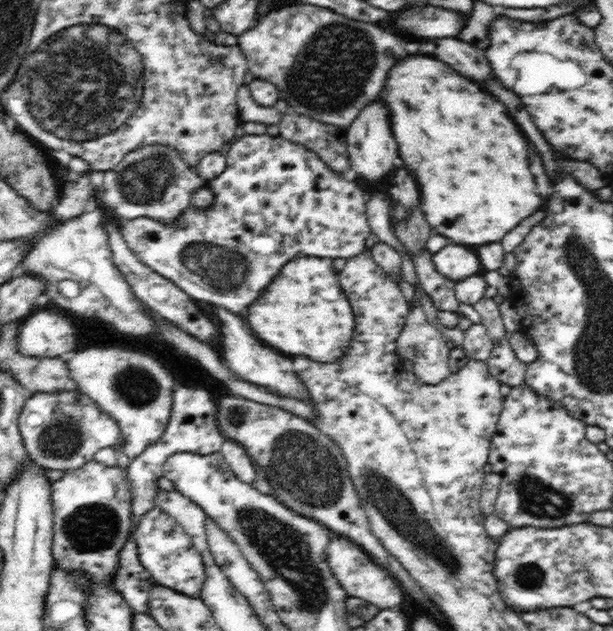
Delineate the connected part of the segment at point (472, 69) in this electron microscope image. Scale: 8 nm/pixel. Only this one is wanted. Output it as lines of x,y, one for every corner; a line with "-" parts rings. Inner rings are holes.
440,37
432,41
436,45
433,52
436,53
436,58
451,65
460,75
485,87
484,81
490,77
492,68
484,49
478,49
456,37

